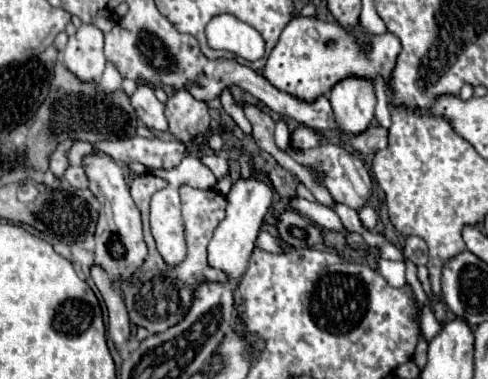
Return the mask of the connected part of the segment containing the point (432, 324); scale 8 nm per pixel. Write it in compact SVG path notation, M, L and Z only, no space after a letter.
M422 307L422 325L420 325L420 329L422 329L422 335L424 335L426 341L432 341L442 329L442 325L436 321L434 313L428 307Z

